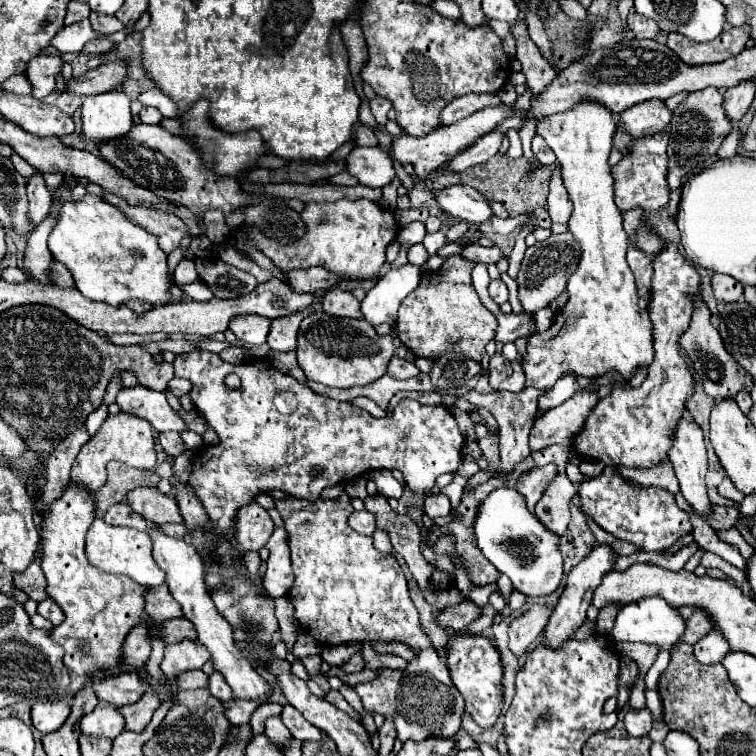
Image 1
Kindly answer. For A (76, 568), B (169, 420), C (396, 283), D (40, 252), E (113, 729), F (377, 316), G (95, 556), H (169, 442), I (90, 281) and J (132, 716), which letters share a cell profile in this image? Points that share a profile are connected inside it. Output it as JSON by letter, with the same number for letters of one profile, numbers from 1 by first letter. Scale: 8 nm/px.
{"A":1,"B":2,"C":3,"D":4,"E":5,"F":3,"G":6,"H":7,"I":8,"J":9}

